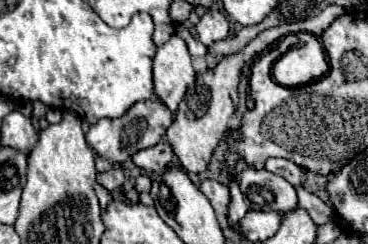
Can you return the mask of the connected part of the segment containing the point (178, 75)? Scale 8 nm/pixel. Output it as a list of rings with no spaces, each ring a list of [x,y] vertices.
[[[173,34],[167,44],[157,48],[153,62],[155,96],[175,114],[179,102],[185,96],[187,86],[195,80],[191,56],[185,42]]]

